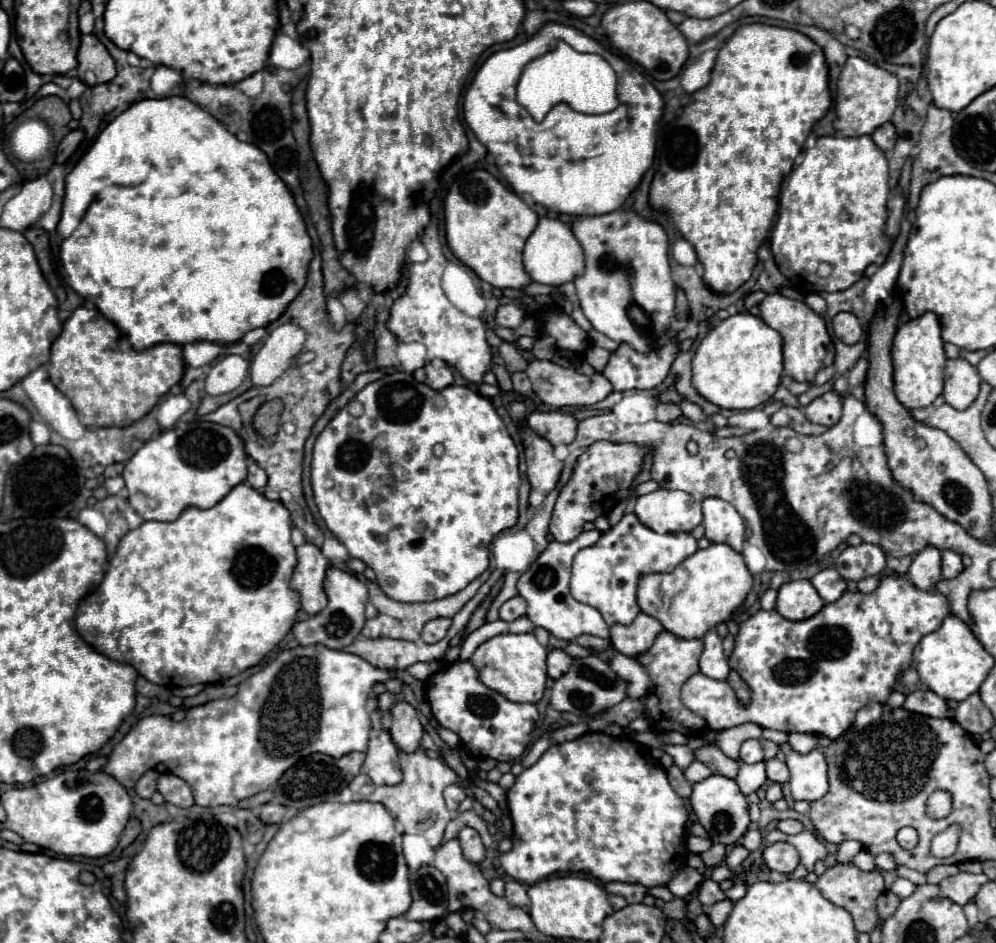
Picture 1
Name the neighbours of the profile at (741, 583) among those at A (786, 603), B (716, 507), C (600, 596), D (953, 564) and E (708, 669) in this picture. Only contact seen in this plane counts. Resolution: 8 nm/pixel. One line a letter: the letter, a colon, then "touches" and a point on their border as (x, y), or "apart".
A: apart
B: touches (728, 545)
C: touches (657, 572)
D: apart
E: touches (707, 631)

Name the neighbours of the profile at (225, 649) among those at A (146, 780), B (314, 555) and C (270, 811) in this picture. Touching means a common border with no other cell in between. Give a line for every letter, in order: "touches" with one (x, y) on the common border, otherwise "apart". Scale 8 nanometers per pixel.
A: apart
B: touches (291, 577)
C: apart

